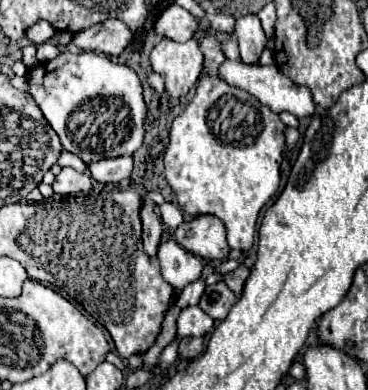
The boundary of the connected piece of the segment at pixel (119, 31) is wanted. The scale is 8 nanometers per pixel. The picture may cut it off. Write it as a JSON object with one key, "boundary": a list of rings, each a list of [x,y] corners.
{"boundary":[[[106,19],[80,33],[74,33],[74,45],[84,51],[100,51],[118,57],[132,41],[132,31],[120,19]]]}

